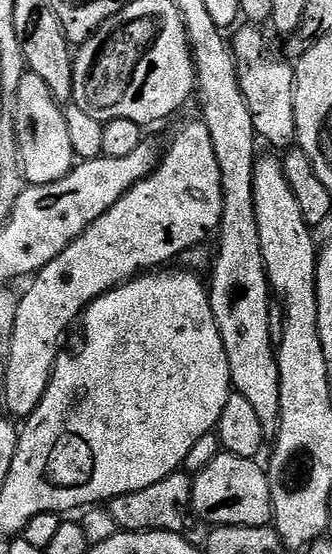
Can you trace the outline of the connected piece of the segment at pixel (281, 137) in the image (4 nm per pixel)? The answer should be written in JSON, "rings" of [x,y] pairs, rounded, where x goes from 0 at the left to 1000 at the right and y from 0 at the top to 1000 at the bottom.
{"rings":[[[738,43],[711,56],[717,61],[696,69],[696,88],[705,105],[714,106],[714,150],[744,181],[744,195],[756,202],[756,217],[777,251],[789,258],[813,256],[816,262],[837,264],[846,274],[858,274],[895,253],[883,179],[889,126],[867,110],[843,112],[840,106],[810,99],[810,83],[798,78],[798,61],[786,54],[795,52],[762,43]]]}

